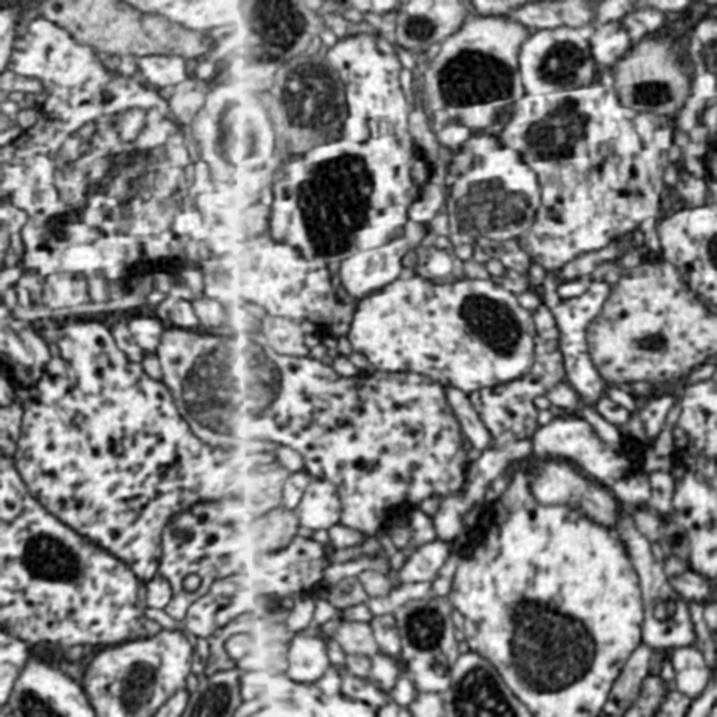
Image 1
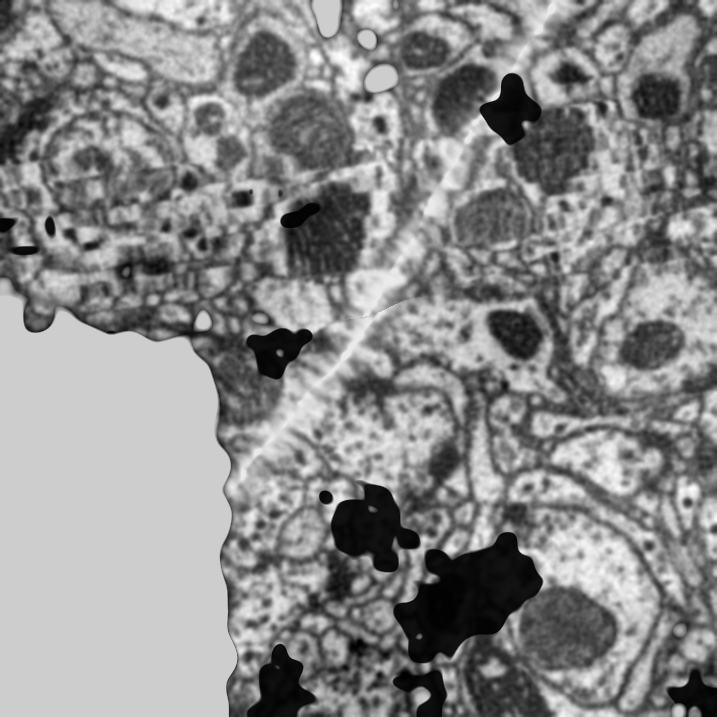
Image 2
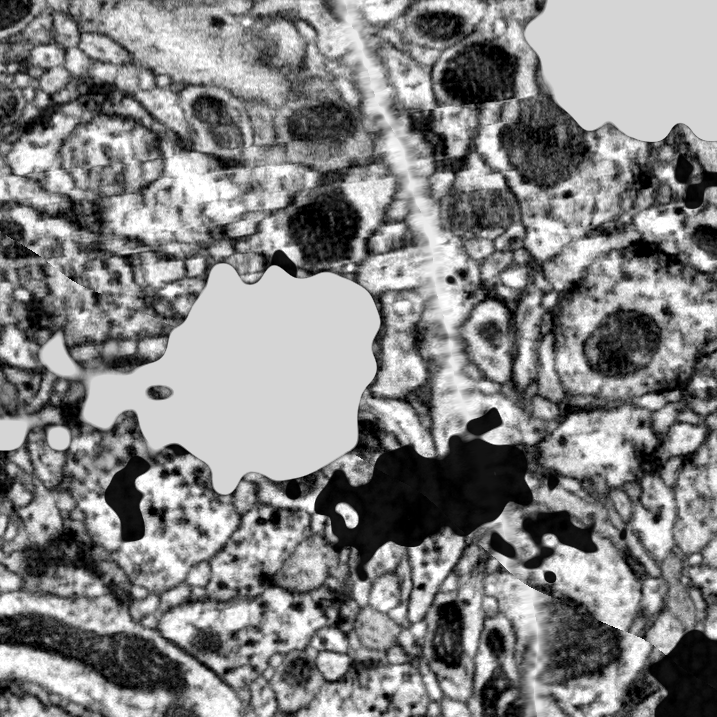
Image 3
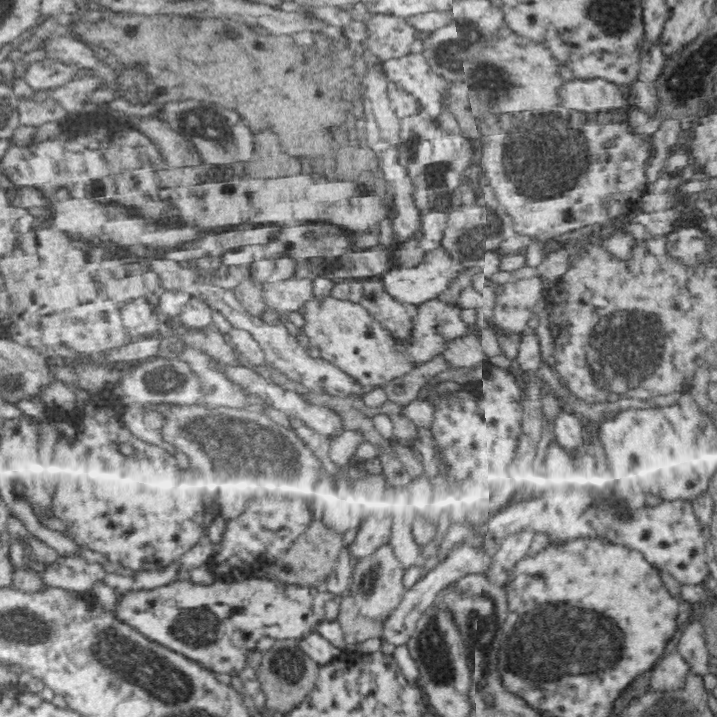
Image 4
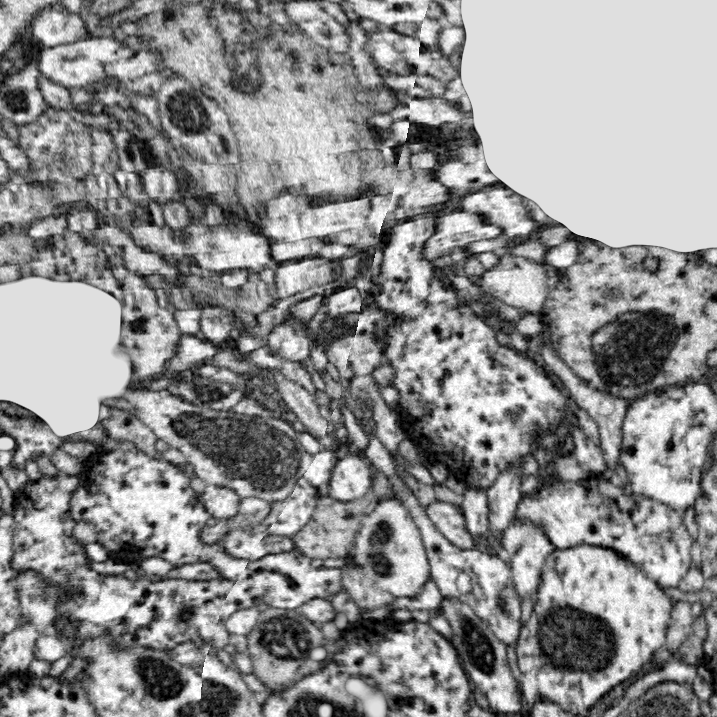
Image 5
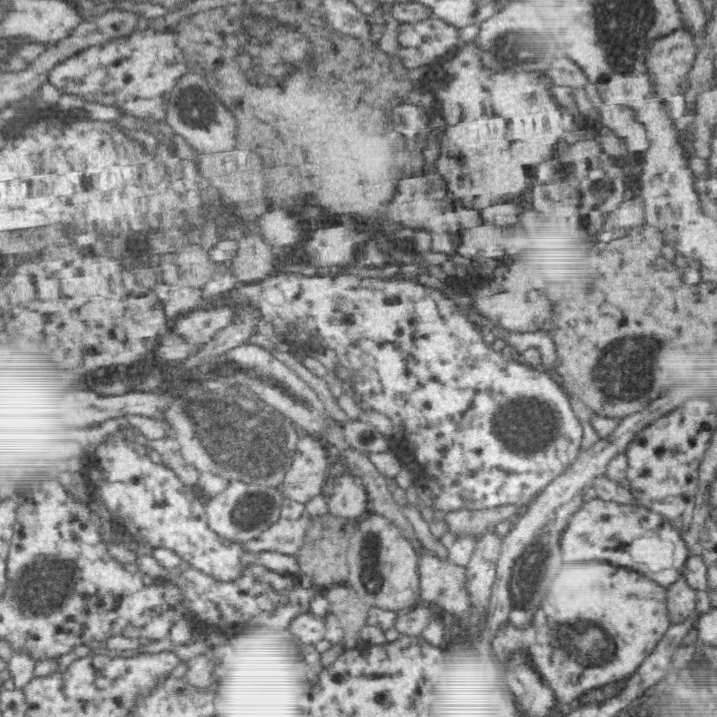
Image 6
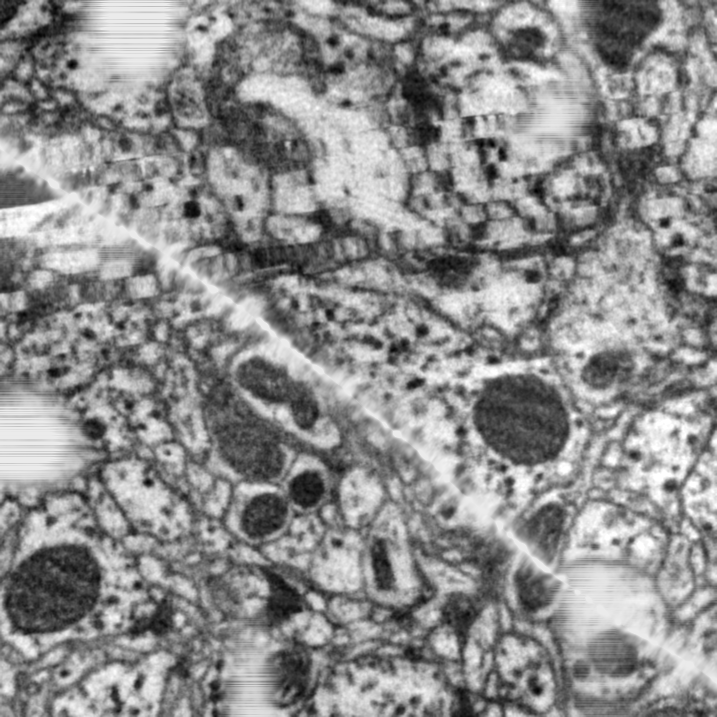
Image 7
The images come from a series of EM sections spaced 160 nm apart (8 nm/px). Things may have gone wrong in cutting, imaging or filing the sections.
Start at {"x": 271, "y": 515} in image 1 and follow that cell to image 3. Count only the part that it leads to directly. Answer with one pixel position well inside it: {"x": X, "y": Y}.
{"x": 315, "y": 560}

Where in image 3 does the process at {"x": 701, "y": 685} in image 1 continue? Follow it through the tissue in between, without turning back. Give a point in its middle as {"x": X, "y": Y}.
{"x": 665, "y": 638}

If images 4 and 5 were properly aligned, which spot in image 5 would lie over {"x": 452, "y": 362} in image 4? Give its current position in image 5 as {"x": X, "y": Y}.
{"x": 447, "y": 331}

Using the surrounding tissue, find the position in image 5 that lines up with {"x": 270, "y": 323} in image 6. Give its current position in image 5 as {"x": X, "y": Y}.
{"x": 271, "y": 348}

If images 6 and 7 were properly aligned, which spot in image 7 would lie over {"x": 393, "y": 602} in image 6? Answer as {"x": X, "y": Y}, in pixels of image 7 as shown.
{"x": 400, "y": 607}

